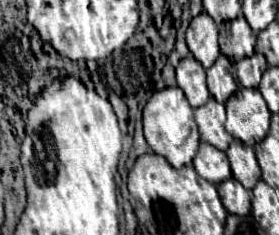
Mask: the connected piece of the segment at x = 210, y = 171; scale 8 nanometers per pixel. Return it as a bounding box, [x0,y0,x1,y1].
[193,142,231,184]

